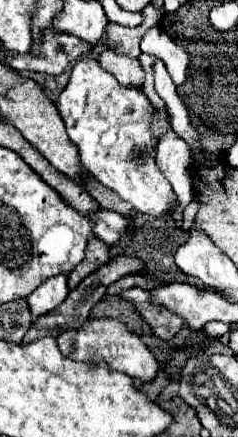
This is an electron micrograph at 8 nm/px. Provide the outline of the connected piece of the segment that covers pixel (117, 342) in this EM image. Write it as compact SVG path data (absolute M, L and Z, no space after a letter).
M99 318L99 320L87 320L79 330L67 330L57 336L57 346L63 356L69 356L71 360L85 362L85 364L97 364L105 362L109 370L123 372L131 378L139 378L141 382L155 380L159 372L159 364L149 352L149 348L141 342L137 334L131 334L127 326L119 320Z

